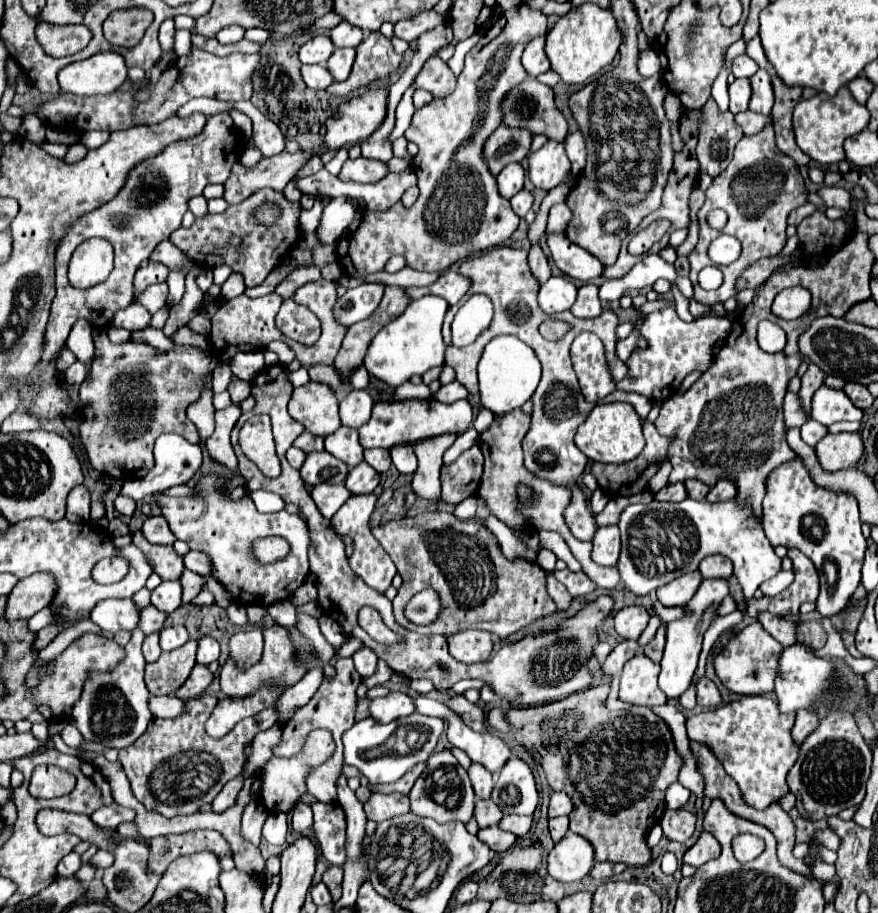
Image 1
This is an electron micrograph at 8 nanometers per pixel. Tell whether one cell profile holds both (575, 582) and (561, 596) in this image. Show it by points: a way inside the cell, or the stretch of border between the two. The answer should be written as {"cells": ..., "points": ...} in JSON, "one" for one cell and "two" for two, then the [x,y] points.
{"cells":"two","points":[[553,571],[555,578],[558,579],[560,583],[563,583],[563,586],[566,586],[566,589],[570,592],[570,595],[573,597]]}

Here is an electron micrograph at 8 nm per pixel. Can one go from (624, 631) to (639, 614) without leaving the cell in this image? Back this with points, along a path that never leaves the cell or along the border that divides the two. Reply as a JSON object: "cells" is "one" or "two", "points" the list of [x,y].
{"cells":"one","points":[[631,624]]}

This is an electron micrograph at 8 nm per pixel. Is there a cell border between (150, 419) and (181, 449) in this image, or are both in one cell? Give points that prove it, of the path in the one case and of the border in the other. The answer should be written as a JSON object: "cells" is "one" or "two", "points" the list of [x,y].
{"cells":"two","points":[[124,481],[142,479],[155,467],[153,450],[156,439],[162,435],[181,435],[190,443],[200,444]]}

